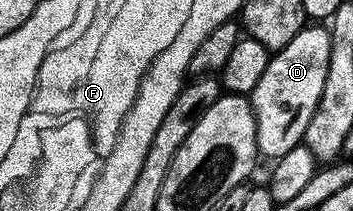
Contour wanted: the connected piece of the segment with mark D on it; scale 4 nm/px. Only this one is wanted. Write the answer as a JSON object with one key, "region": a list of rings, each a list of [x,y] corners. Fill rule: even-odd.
{"region":[[[313,23],[301,29],[287,47],[276,50],[263,71],[263,79],[255,83],[251,104],[255,115],[257,151],[262,158],[276,159],[287,155],[305,140],[307,123],[315,113],[323,83],[327,80],[327,63],[331,59],[328,28]],[[322,28],[322,29],[321,29]]]}

